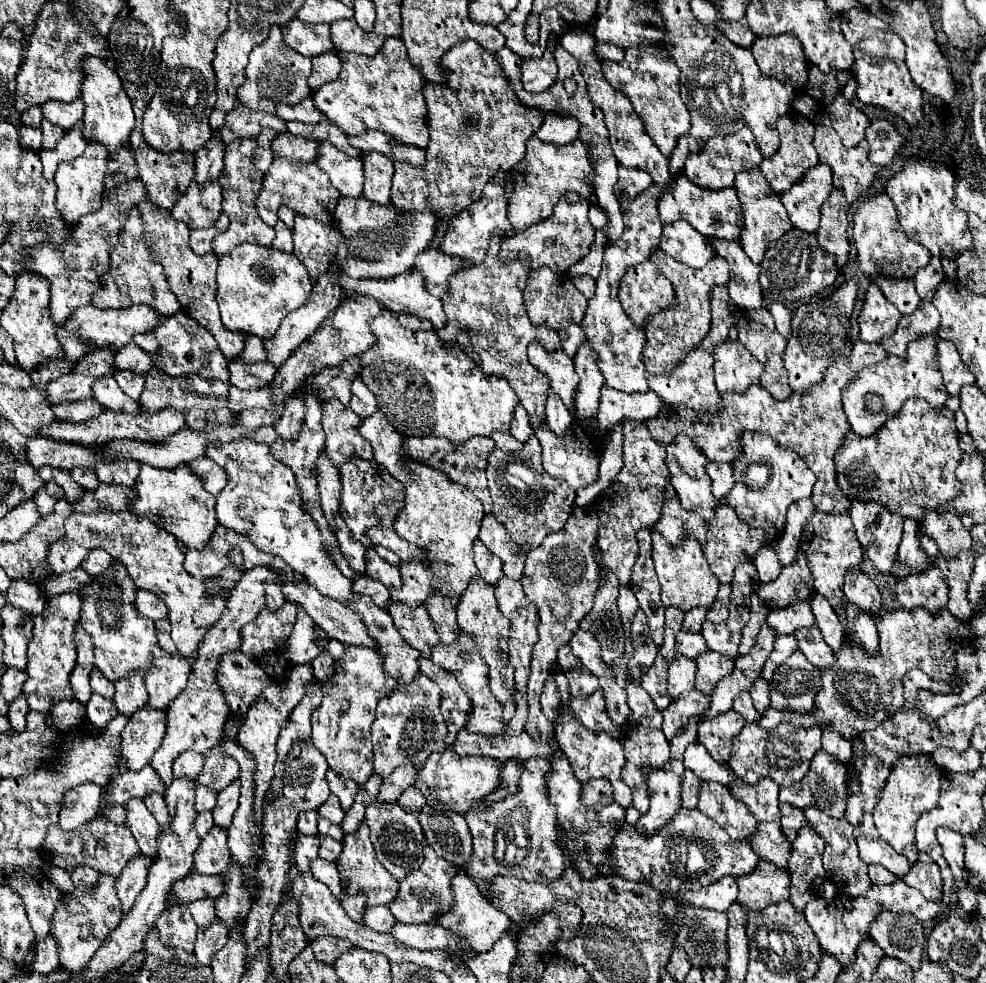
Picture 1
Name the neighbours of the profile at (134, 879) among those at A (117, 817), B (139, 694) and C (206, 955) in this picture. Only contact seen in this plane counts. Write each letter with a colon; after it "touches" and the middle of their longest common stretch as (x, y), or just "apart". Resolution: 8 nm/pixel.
A: apart
B: apart
C: apart

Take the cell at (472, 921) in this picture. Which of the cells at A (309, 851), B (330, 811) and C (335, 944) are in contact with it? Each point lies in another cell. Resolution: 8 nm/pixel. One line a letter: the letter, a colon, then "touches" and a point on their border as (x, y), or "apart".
A: apart
B: apart
C: apart

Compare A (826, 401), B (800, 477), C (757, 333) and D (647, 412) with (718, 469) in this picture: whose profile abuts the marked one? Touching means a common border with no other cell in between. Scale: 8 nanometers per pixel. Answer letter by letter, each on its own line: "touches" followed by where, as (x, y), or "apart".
A: touches (719, 461)
B: touches (733, 479)
C: apart
D: apart

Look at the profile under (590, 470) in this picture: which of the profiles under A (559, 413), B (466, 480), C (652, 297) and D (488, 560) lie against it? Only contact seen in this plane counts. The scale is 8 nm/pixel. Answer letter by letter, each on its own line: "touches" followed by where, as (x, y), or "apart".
A: touches (554, 431)
B: apart
C: apart
D: apart

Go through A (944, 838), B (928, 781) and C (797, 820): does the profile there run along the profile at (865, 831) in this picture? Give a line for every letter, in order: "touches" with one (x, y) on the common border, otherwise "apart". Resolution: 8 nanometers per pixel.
A: apart
B: touches (887, 842)
C: apart

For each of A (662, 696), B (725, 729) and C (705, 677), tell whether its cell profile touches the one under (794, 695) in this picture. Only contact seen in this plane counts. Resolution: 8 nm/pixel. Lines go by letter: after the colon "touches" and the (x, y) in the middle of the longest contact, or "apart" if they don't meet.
A: apart
B: apart
C: apart

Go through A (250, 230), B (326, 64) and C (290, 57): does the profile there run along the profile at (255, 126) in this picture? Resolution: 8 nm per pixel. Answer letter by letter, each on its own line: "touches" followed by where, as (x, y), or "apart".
A: touches (241, 138)
B: apart
C: touches (257, 110)

